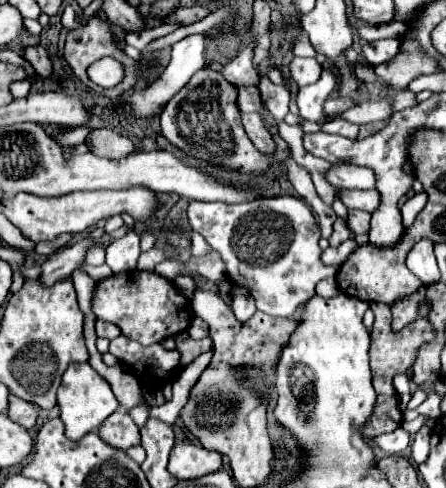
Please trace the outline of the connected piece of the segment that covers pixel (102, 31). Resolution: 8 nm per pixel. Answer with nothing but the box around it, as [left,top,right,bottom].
[63,17,137,97]

